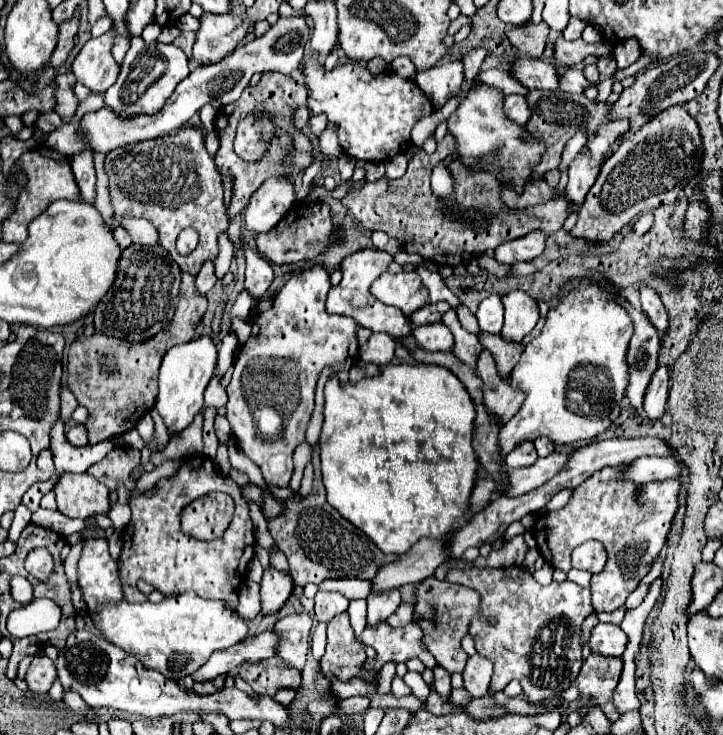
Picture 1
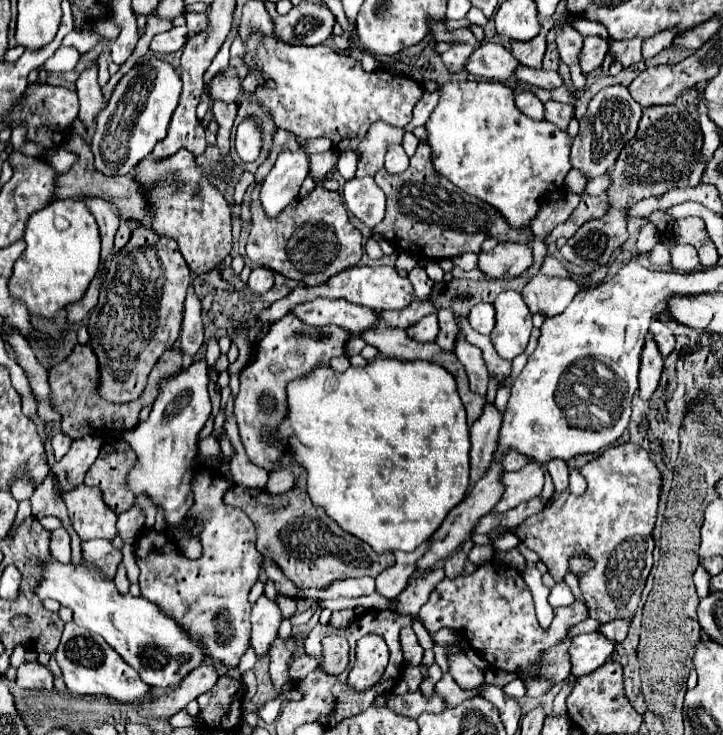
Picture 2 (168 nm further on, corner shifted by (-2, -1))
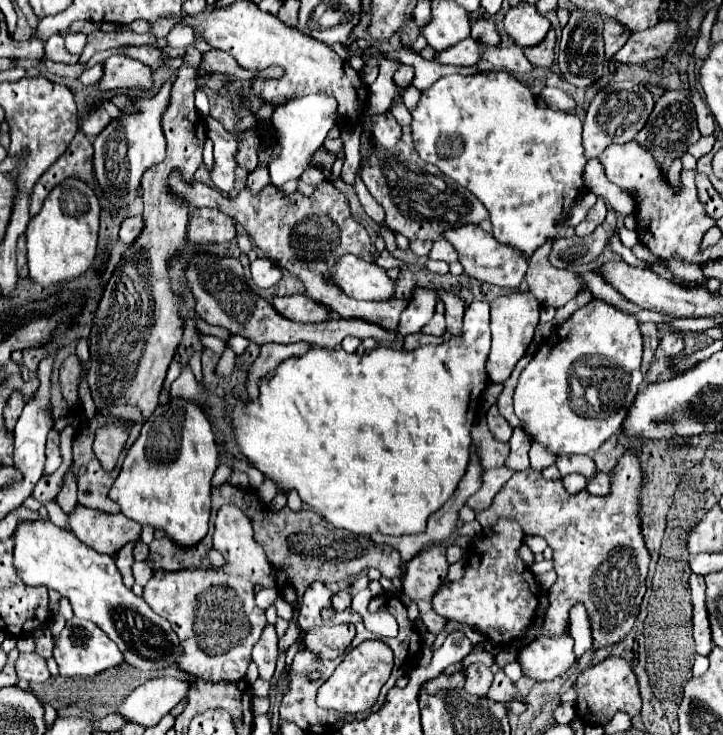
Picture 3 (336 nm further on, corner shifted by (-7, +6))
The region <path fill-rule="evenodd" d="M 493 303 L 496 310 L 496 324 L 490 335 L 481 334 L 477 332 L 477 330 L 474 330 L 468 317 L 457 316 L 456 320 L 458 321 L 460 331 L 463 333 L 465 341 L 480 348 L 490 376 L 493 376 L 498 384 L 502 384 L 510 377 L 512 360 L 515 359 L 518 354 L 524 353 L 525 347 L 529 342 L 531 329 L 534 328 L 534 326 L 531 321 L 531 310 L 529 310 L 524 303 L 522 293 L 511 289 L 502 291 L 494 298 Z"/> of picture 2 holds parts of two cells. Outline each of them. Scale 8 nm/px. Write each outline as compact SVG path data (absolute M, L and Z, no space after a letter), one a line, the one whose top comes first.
M506 290L494 298L496 324L491 331L491 343L497 355L512 361L525 351L534 328L531 310L523 301L522 293Z
M457 316L456 320L458 321L460 331L463 333L465 341L480 348L490 376L493 376L498 384L504 383L504 381L510 377L512 361L500 358L491 343L490 335L481 334L477 332L477 330L474 330L468 317Z

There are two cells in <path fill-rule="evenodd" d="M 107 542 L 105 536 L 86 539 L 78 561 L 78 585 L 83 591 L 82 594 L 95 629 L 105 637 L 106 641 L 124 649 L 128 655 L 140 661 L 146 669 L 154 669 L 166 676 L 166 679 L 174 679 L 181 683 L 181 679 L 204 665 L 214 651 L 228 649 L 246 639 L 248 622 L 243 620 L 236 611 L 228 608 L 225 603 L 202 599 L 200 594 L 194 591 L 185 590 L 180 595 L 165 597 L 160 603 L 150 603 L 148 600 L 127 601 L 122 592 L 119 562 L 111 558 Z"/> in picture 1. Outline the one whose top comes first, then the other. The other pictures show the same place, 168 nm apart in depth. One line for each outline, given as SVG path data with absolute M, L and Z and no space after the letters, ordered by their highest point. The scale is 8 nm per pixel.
M105 536L87 538L78 561L78 585L89 613L103 603L124 599L119 562L111 558L107 542Z
M185 590L180 595L165 597L160 603L132 602L126 598L103 603L90 613L95 629L109 643L124 649L146 669L159 671L166 679L181 679L197 671L214 651L237 645L246 639L248 622L225 603L202 599L200 594Z

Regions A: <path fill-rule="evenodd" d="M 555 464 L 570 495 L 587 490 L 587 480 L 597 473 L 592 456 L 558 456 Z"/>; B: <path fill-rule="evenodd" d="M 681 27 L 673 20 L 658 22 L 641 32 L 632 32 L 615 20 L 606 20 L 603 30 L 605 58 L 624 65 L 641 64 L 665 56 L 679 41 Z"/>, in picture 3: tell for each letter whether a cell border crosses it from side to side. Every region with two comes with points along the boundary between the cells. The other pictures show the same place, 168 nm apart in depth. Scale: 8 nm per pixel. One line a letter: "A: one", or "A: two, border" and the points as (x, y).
A: two, border (562, 478), (566, 474), (577, 472), (587, 479)
B: two, border (633, 32), (611, 57), (611, 60)

